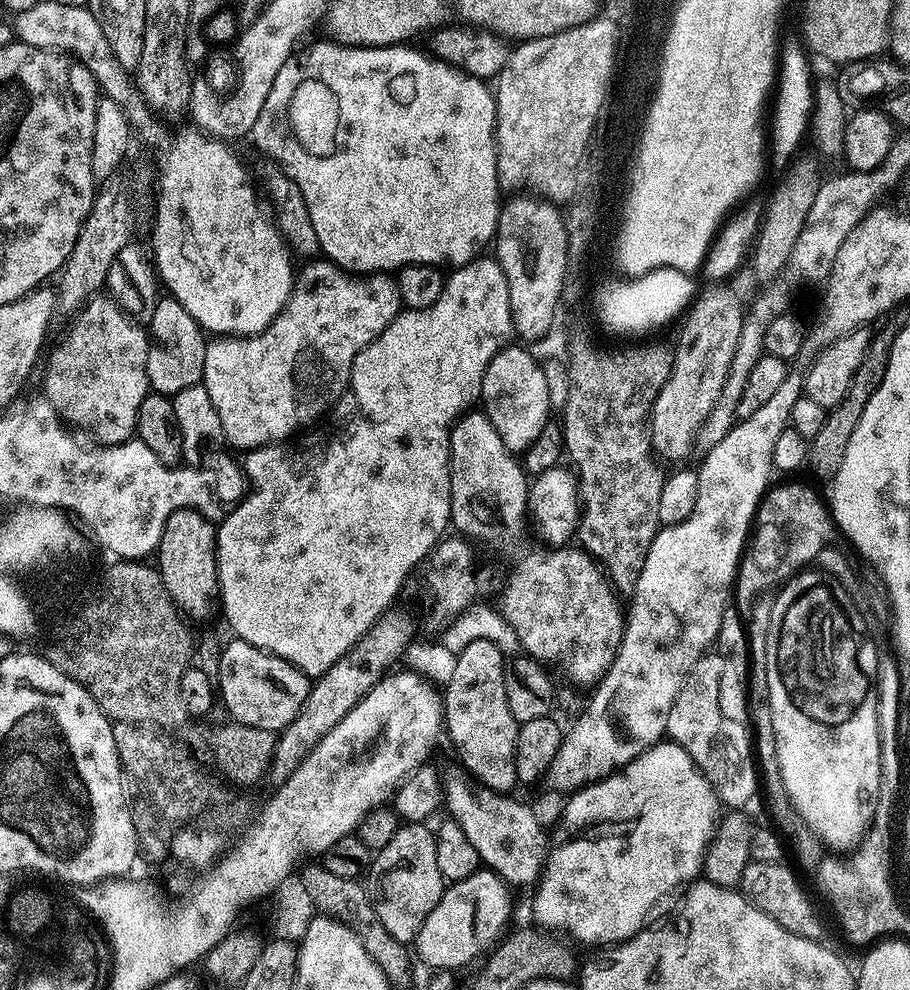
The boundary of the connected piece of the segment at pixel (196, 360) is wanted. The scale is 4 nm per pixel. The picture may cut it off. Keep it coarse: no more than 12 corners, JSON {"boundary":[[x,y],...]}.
{"boundary":[[173,296],[150,321],[149,389],[204,378],[206,336]]}

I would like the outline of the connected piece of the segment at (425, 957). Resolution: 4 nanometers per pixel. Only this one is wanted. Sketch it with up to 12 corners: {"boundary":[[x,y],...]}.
{"boundary":[[497,872],[451,881],[414,941],[432,970],[461,970],[509,927]]}

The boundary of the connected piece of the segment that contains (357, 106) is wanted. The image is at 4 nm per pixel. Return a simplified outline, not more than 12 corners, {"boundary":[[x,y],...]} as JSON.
{"boundary":[[329,42],[250,133],[348,274],[496,235],[496,98]]}

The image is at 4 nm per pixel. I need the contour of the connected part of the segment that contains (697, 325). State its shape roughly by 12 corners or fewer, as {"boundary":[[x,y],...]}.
{"boundary":[[731,287],[683,313],[649,413],[653,453],[684,459],[742,343]]}

